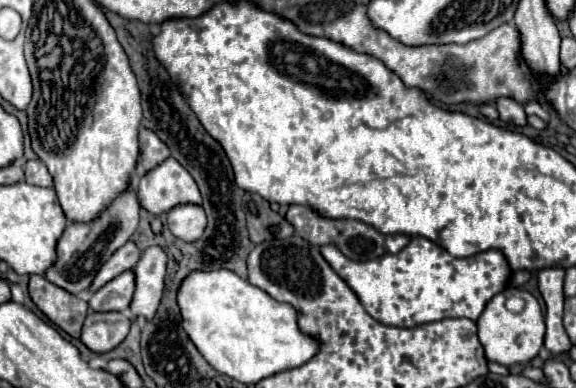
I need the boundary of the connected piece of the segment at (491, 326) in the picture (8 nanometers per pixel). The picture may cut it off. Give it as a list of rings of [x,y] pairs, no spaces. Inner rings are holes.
[[[507,288],[503,292],[499,292],[497,296],[491,298],[491,302],[485,306],[485,312],[477,320],[477,336],[485,350],[487,360],[499,362],[503,366],[529,364],[544,345],[545,320],[537,298],[525,290],[515,290],[515,288]],[[511,296],[519,296],[525,300],[525,308],[521,312],[507,310],[505,302]]]

